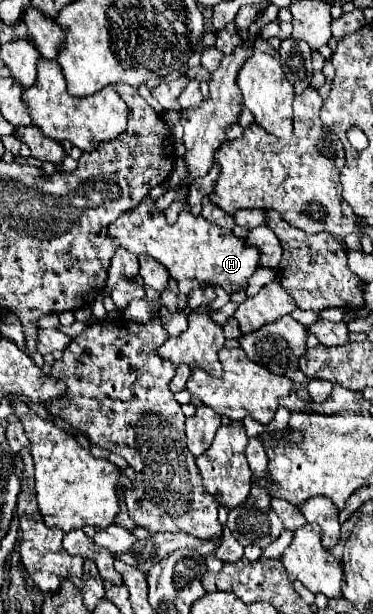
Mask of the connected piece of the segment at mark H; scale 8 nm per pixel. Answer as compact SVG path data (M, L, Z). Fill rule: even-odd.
M143 199L135 209L123 213L117 221L109 225L109 235L119 239L119 243L135 253L135 255L151 255L159 263L163 263L169 271L169 277L179 283L179 293L187 295L191 289L201 285L219 285L227 289L227 293L237 293L247 289L251 275L259 267L259 249L245 243L245 239L235 237L229 229L221 229L203 221L203 217L195 217L189 209L179 213L179 221L169 225L163 213L155 211L155 203L151 199Z

